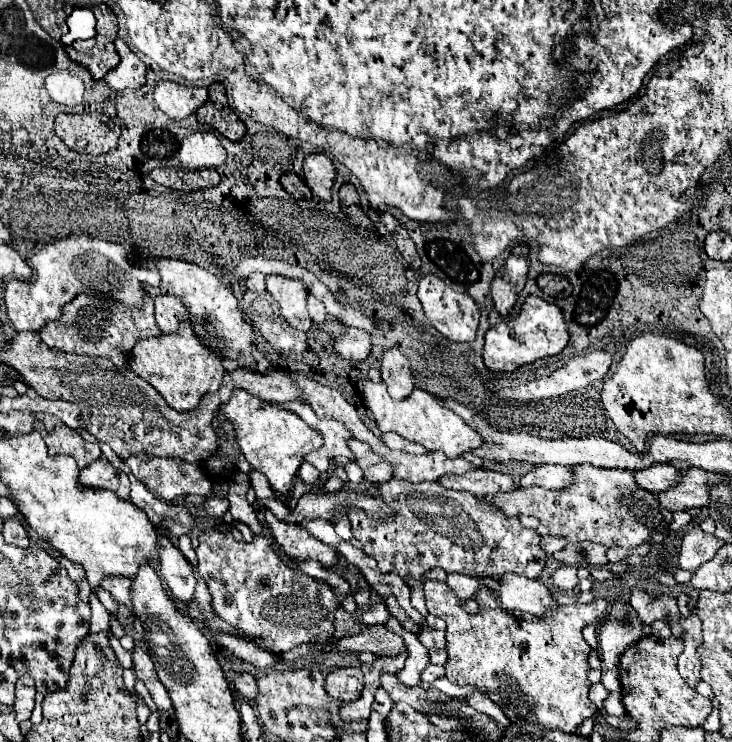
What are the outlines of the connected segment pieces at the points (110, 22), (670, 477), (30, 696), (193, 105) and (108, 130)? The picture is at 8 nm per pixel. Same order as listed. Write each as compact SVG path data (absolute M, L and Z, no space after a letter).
M96 14L96 20L96 38L78 40L76 46L66 50L66 54L76 64L84 66L94 80L102 80L112 68L118 66L118 52L114 48L118 22L114 14Z
M656 464L646 470L634 472L636 484L640 484L642 488L646 488L650 492L664 492L664 490L680 484L680 476L682 476L680 470L676 470L672 466L664 466L664 464Z
M22 676L16 682L16 702L14 702L14 710L16 710L16 720L28 720L32 714L35 705L36 688L34 680L30 676Z
M158 82L154 88L154 102L158 108L174 118L182 120L194 114L204 102L208 100L208 90L206 88L192 88L176 82Z
M58 114L54 122L56 136L70 148L82 154L106 154L118 146L120 128L108 124L102 114Z

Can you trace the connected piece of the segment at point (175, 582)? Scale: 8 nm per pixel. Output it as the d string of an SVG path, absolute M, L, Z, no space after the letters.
M160 538L158 552L160 552L160 576L166 582L168 590L180 602L190 602L196 588L196 578L192 574L188 560L176 548L172 538Z

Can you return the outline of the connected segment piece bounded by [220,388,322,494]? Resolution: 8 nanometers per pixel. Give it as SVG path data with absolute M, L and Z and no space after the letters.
M236 388L232 392L232 398L228 400L228 404L220 406L220 412L232 424L240 450L242 450L244 458L248 460L248 464L254 470L262 472L268 478L270 486L274 490L278 490L280 494L290 492L292 480L294 480L300 464L304 462L304 454L314 452L316 448L322 446L320 432L316 432L316 430L312 432L312 428L300 416L294 416L292 412L280 408L278 404L256 398L240 388Z

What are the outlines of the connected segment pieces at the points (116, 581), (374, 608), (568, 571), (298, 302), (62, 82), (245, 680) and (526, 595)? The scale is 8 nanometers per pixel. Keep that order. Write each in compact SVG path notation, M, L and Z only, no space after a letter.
M116 576L116 578L104 578L104 580L102 580L102 588L108 590L116 602L126 604L128 608L132 608L130 586L132 586L132 580L130 580L130 578L122 578L122 576Z
M372 602L358 618L360 624L364 626L374 626L374 624L384 624L390 618L390 612L386 608L386 604L382 602Z
M562 566L558 568L552 578L550 578L550 586L552 588L560 588L560 590L574 590L578 586L578 568L570 568L570 566Z
M266 276L266 290L280 304L282 316L296 330L308 332L312 328L312 320L306 310L306 286L300 280L290 280L284 276Z
M54 72L46 76L46 92L56 104L66 104L66 106L76 106L82 102L84 94L84 82L80 76L74 72Z
M236 674L236 676L232 678L232 686L236 688L238 694L242 694L244 698L248 698L248 700L252 700L252 702L254 702L256 696L258 696L256 678L250 676L250 674Z
M504 574L498 580L498 588L492 588L492 592L506 610L522 610L538 616L556 606L556 602L550 598L550 590L542 582L518 574Z

